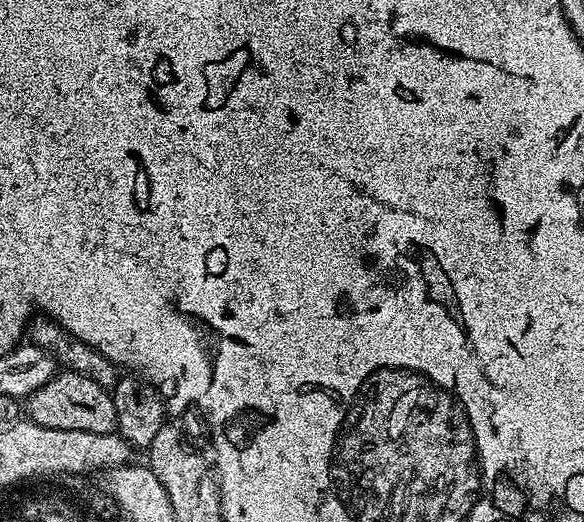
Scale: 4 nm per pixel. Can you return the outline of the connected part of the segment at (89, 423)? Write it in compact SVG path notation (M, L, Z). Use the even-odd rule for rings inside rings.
M69 369L61 370L33 391L25 400L24 411L30 422L48 429L80 429L80 433L112 435L118 426L113 394L79 371Z

